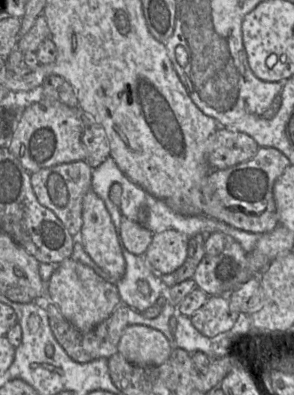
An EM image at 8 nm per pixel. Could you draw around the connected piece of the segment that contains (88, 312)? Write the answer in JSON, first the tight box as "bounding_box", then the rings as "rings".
{"bounding_box":[46,257,122,333],"rings":[[[71,257],[55,266],[46,283],[46,293],[49,301],[58,307],[63,317],[83,333],[94,329],[122,304],[115,283],[104,280],[92,268]]]}

